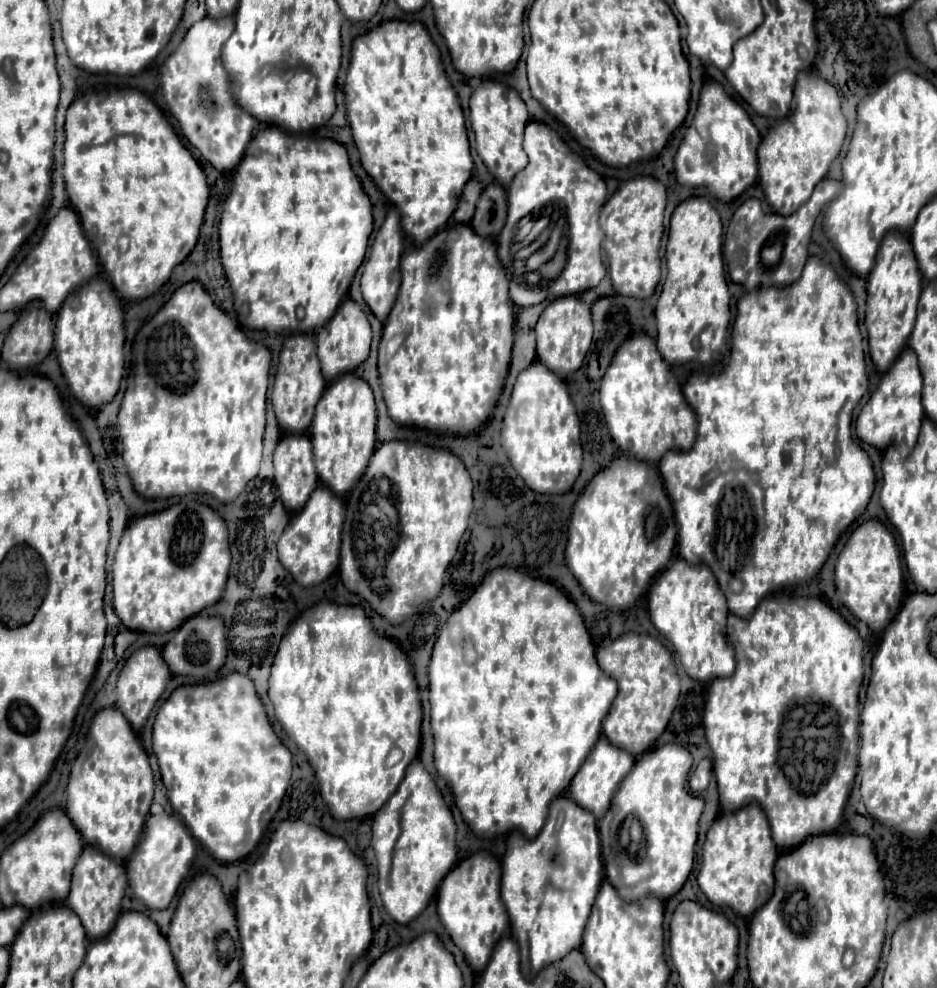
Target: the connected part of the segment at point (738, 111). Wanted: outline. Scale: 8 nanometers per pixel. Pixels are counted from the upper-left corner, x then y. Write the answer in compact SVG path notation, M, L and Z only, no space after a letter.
M708 80L700 92L692 126L674 156L676 180L686 186L706 186L718 200L732 200L756 180L758 142L760 132L742 104L734 100L720 82Z

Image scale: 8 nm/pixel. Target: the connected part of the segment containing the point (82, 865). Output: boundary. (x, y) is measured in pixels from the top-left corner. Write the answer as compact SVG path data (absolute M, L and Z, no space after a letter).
M84 846L74 866L72 888L70 888L66 902L80 916L88 938L100 938L112 930L112 924L116 922L120 914L120 902L124 896L124 888L126 888L124 866L116 862L112 856L100 852L96 846Z

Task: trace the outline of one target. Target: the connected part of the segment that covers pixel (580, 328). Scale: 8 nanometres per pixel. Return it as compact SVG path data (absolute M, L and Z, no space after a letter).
M580 296L554 298L540 314L536 324L536 354L538 360L558 376L566 378L582 366L590 350L590 342L592 342L590 304L584 302Z

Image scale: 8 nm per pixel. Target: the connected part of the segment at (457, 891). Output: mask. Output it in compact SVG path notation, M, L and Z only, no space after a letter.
M486 850L472 854L458 862L448 876L444 876L438 890L438 914L454 944L464 952L466 962L482 972L490 960L494 944L510 928L508 912L500 896L500 862Z

